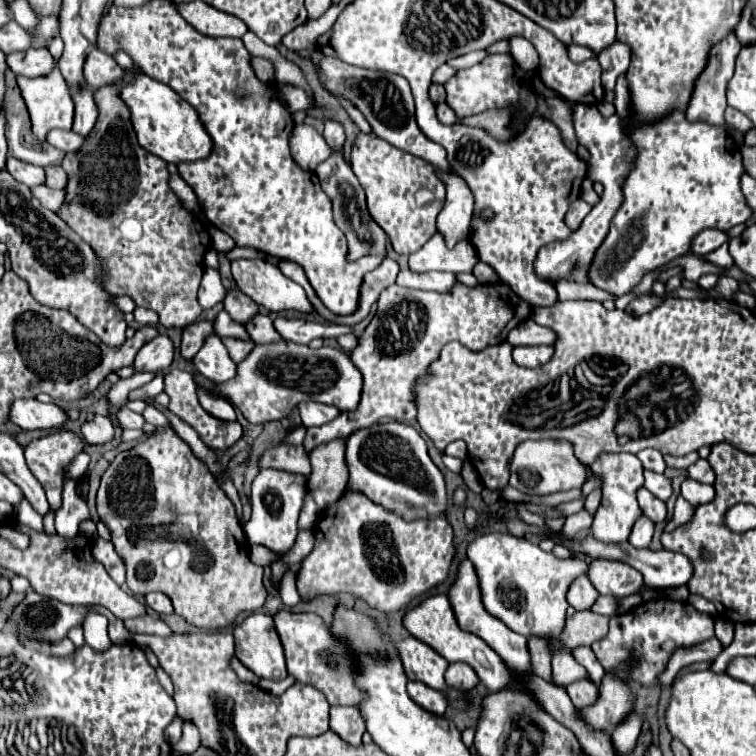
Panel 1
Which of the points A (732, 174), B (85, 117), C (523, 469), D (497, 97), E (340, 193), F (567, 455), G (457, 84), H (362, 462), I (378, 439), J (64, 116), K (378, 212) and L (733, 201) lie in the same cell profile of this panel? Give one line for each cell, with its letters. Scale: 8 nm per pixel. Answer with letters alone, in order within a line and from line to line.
A L
B
C F
D G
E
H I
J
K

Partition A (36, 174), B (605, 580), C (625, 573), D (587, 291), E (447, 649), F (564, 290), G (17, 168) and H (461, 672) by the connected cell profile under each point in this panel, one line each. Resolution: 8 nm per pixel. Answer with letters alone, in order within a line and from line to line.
A G
B C
D F
E
H

